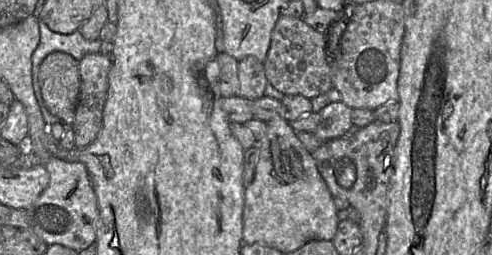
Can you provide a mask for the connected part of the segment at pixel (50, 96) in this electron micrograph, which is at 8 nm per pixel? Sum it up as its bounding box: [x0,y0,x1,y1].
[39,51,81,127]

